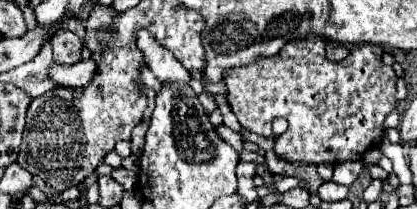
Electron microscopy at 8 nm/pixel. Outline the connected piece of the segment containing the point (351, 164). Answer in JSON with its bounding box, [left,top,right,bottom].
[331,157,363,185]

